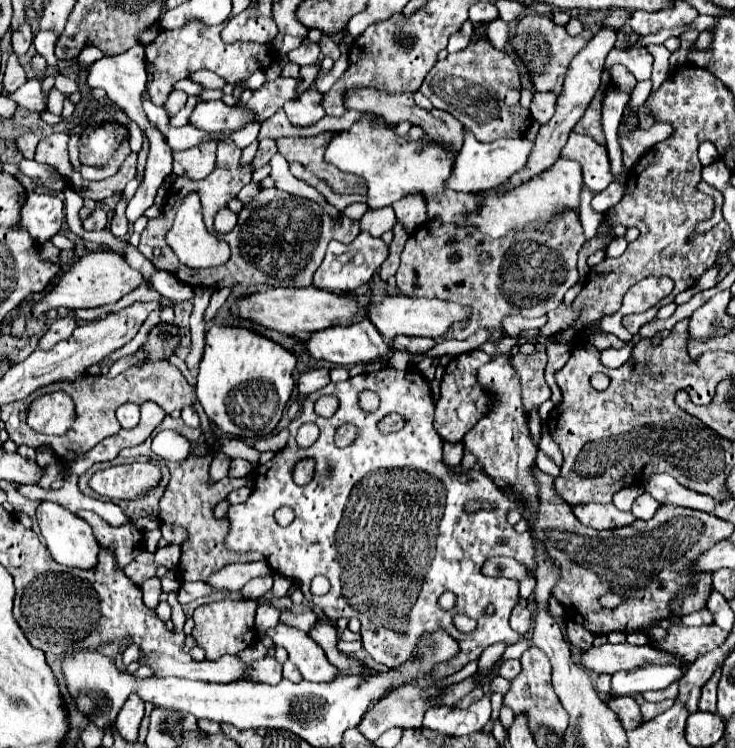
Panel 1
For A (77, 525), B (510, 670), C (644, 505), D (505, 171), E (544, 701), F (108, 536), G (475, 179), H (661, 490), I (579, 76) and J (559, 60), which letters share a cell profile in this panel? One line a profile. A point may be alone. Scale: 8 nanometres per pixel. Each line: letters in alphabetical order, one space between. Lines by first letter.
A
B
C
D G
E
F
H
I
J

